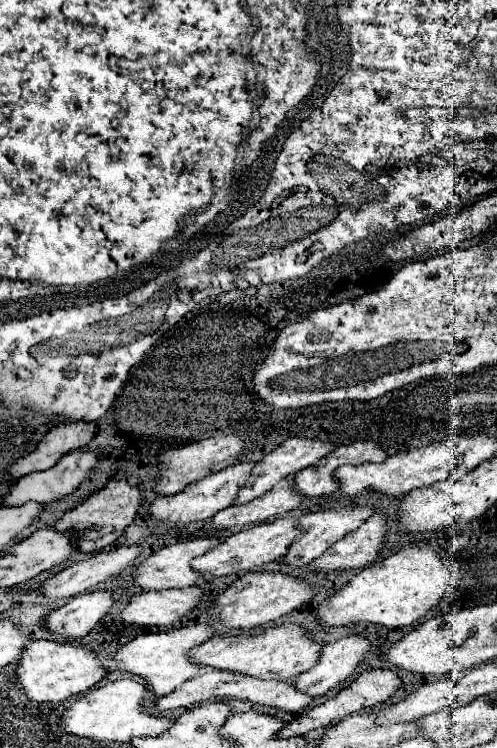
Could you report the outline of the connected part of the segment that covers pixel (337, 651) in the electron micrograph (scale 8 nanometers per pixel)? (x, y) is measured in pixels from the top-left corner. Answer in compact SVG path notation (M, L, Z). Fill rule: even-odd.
M358 635L324 645L320 651L320 661L312 669L288 679L288 683L298 687L302 693L308 693L312 699L318 699L350 679L370 649L370 641Z

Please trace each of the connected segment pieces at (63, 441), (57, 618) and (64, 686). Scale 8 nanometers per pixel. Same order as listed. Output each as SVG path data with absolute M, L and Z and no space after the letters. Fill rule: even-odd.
M78 421L78 423L58 425L44 435L44 439L36 445L36 449L30 455L14 461L14 465L10 465L6 469L6 473L12 477L12 481L18 481L20 477L24 477L32 471L50 469L66 453L70 453L74 449L82 449L94 437L94 433L96 433L94 423Z
M112 591L84 593L80 597L68 599L62 607L54 609L46 617L46 629L62 635L64 639L80 641L114 605L116 599Z
M32 641L28 649L24 649L16 667L16 679L22 693L34 703L60 703L72 695L92 689L104 675L106 671L98 667L94 651L76 643L56 641Z

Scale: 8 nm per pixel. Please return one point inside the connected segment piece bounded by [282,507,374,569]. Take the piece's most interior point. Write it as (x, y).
(321, 529)

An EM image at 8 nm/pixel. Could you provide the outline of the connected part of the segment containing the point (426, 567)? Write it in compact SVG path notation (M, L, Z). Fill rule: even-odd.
M432 547L402 549L388 559L362 569L346 583L346 587L332 597L326 597L318 605L316 617L322 627L342 627L360 621L384 627L404 627L424 617L426 611L444 597L448 585L458 585L458 573L446 571L442 559L438 559L438 553L432 551Z

